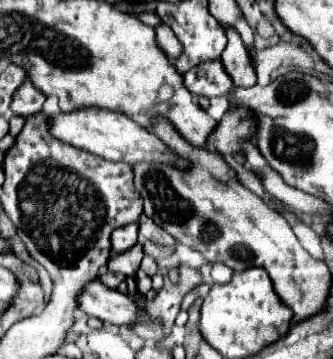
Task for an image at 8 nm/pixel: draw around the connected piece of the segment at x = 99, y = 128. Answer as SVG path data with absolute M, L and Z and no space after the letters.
M79 107L69 113L53 113L47 119L49 131L55 139L69 143L77 149L89 151L97 157L103 157L107 161L125 161L129 165L135 165L139 161L161 161L161 163L175 163L175 165L185 165L177 161L177 157L159 141L155 135L145 131L141 125L131 121L127 115L109 111L105 107Z

